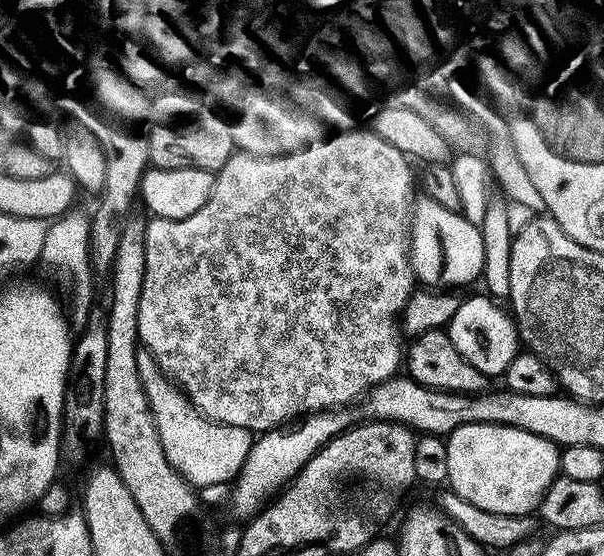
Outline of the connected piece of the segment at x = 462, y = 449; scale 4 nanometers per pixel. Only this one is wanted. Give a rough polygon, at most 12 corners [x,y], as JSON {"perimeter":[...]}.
{"perimeter":[[464,424],[448,487],[491,514],[536,513],[558,445],[506,424]]}

